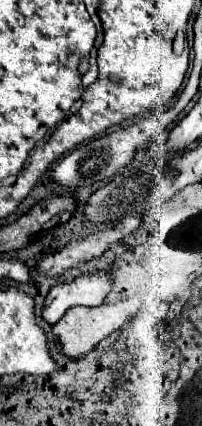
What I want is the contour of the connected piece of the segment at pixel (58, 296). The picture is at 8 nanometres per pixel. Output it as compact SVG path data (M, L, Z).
M94 271L94 273L78 277L74 281L60 283L50 289L50 293L44 301L42 317L46 323L54 325L74 305L98 307L100 303L104 303L110 287L112 287L112 283L110 283L110 277L106 271Z

